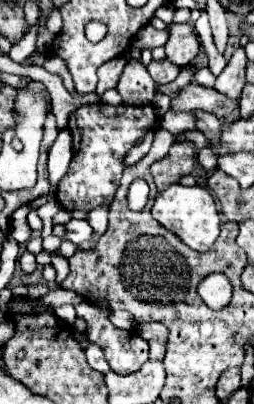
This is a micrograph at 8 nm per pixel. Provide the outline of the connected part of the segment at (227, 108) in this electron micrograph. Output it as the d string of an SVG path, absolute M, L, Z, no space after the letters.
M190 82L178 98L172 100L180 110L190 112L190 110L206 110L216 114L218 118L230 116L238 108L238 100L230 100L228 96L222 96L222 92L214 88L200 86L196 82Z

